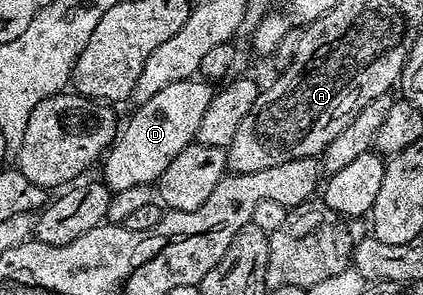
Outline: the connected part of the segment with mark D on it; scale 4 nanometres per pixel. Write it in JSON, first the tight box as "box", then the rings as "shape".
{"box":[101,78,213,193],"shape":[[[202,78],[173,82],[165,90],[157,90],[153,98],[138,105],[127,125],[122,125],[114,144],[102,159],[101,179],[112,193],[129,190],[129,186],[154,185],[165,174],[165,166],[185,150],[199,135],[201,114],[209,110],[213,88]]]}

